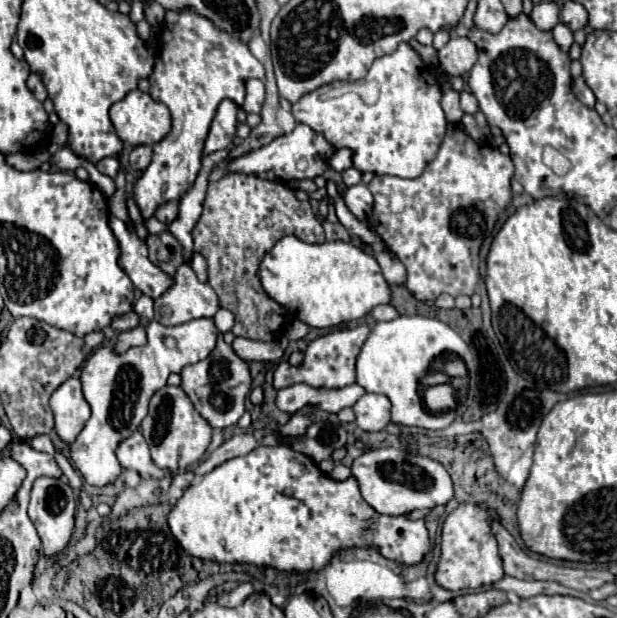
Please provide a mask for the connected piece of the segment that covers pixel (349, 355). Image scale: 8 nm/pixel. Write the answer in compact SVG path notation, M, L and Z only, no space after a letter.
M358 325L354 329L338 329L338 331L332 331L328 335L314 339L304 353L304 365L300 365L300 367L292 367L290 363L278 365L278 369L274 373L274 387L282 389L288 385L294 385L294 383L308 383L312 387L338 389L338 387L352 385L356 381L356 371L354 371L356 357L360 353L360 347L364 345L368 333L370 333L368 325Z

